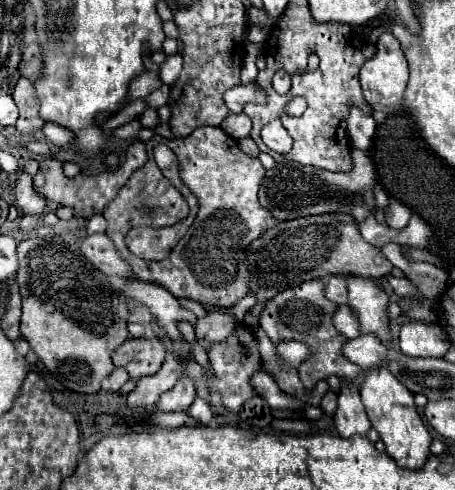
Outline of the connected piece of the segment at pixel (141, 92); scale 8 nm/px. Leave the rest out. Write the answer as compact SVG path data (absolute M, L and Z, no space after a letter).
M144 72L140 74L132 84L130 84L130 100L136 100L136 98L146 98L148 94L152 94L156 88L162 86L162 80L158 76L158 72Z

